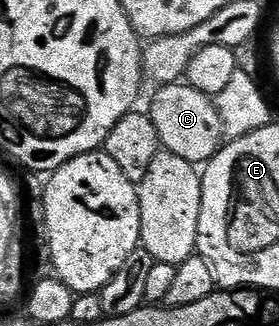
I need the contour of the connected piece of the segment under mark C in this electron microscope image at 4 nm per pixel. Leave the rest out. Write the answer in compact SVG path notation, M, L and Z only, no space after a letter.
M164 83L151 99L149 114L157 131L159 146L169 153L177 153L177 157L185 157L185 161L196 165L206 165L210 159L224 146L225 136L221 117L215 108L212 96L193 89L190 83Z

